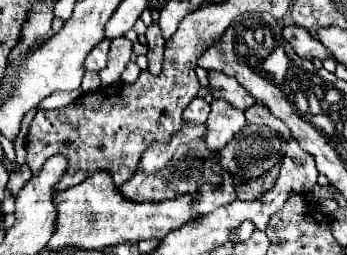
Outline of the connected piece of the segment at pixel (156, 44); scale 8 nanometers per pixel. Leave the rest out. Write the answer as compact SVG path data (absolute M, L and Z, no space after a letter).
M151 23L149 27L147 27L147 33L145 33L145 37L147 37L147 47L149 47L149 53L147 53L147 57L149 57L149 73L151 75L159 75L161 73L161 67L163 67L163 51L165 51L165 39L163 39L163 35L161 35L161 27L157 25L157 23Z

